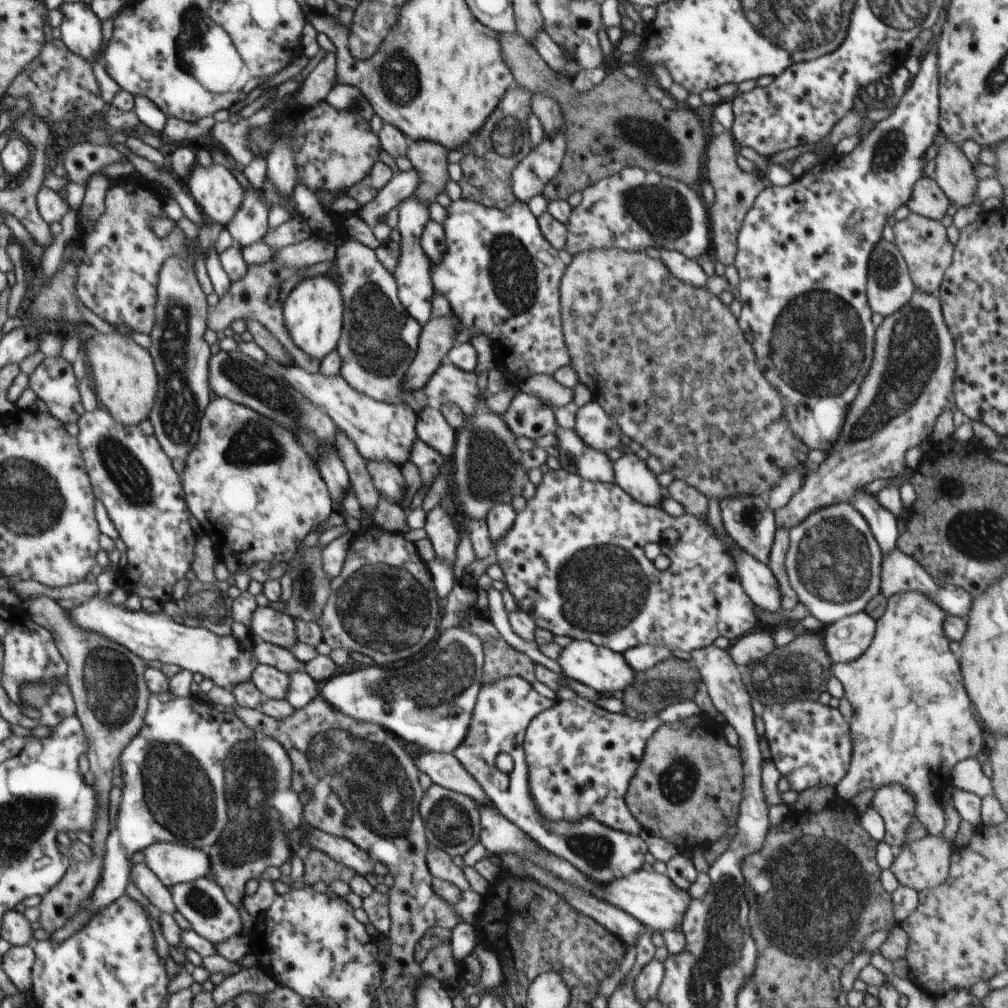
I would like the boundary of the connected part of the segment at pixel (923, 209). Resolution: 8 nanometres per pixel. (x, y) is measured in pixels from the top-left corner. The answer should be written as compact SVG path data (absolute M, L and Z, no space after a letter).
M930 175L922 177L913 186L912 196L909 198L907 206L912 213L941 221L950 208L950 202Z

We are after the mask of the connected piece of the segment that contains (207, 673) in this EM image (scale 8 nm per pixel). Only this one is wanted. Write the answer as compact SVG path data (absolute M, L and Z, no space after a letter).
M117 564L104 568L98 579L92 580L97 588L95 595L87 603L66 611L78 626L124 645L146 662L160 660L162 664L176 664L193 674L199 672L204 678L210 678L214 684L229 691L251 680L258 662L253 651L244 648L236 638L219 638L207 628L178 624L171 618L171 614L167 616L164 612L149 614L142 609L134 612L127 610L124 605L110 604L106 597L116 588L117 568Z

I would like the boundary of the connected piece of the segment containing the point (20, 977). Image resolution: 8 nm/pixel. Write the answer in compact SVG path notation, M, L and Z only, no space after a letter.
M11 945L3 958L2 968L20 993L29 995L32 990L31 970L35 952L29 945Z

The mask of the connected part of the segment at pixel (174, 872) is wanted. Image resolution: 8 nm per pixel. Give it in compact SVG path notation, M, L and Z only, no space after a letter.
M154 843L143 850L146 866L168 887L204 879L211 874L209 854L178 843Z

